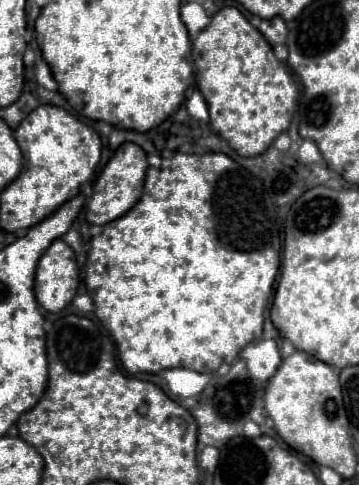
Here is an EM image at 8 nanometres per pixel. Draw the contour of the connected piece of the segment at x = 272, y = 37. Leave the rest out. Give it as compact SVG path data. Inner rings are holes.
M275 17L275 19L269 19L269 21L261 21L259 31L263 33L263 37L273 47L285 43L285 39L287 39L287 25L285 25L285 21L281 17Z

